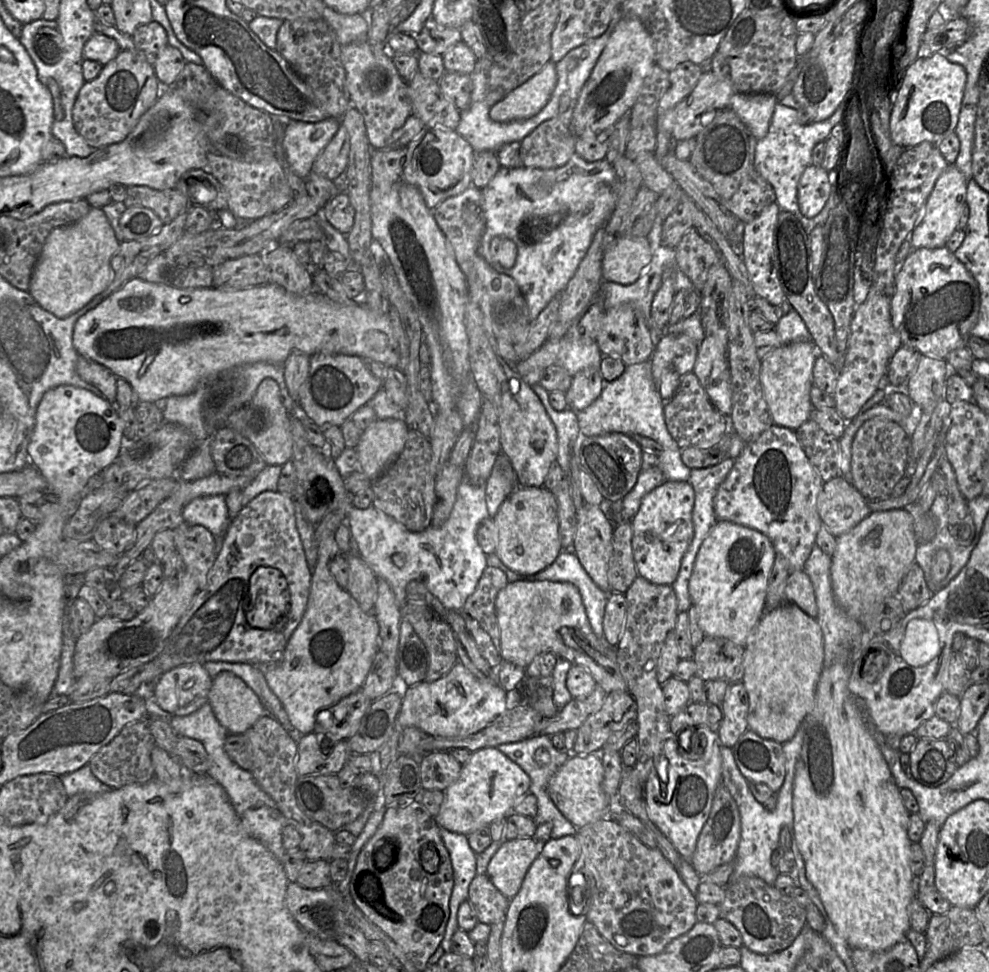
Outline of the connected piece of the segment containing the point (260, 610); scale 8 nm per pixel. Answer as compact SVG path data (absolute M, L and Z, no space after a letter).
M258 567L249 579L249 603L244 607L247 623L257 629L271 629L288 612L287 581L276 568Z

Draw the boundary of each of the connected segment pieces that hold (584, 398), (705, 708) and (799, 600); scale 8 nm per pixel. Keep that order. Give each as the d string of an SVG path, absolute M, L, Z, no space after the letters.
M586 368L572 376L571 386L565 393L567 408L579 412L588 407L601 394L604 379L600 368Z
M690 702L683 710L670 718L669 730L670 734L677 734L692 726L706 726L718 732L721 720L721 706Z
M804 570L792 571L784 590L785 603L793 603L812 618L817 617L818 607L813 584Z

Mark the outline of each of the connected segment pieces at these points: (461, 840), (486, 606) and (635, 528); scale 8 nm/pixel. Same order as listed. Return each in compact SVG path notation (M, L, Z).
M440 827L440 836L447 848L454 874L454 887L450 897L450 914L445 934L440 946L444 952L451 951L451 939L458 929L457 913L460 904L468 899L468 889L471 881L477 875L476 856L470 848L468 838L464 834L451 832Z
M487 566L478 581L475 591L467 598L461 610L467 631L474 639L479 652L492 670L498 668L503 662L495 600L499 591L507 584L508 580L505 572L499 568Z
M665 481L646 494L632 518L632 549L638 575L657 585L672 585L693 537L695 492L688 481Z

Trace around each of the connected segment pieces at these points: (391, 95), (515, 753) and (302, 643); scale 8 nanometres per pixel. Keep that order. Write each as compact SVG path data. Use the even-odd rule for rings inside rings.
M368 41L341 47L350 102L363 118L369 144L377 150L386 147L393 132L412 114L407 82L398 73L392 55L386 48L373 48Z
M533 735L522 741L500 744L497 749L520 766L529 776L531 780L529 793L536 797L538 806L537 814L533 818L535 824L538 826L544 822L552 822L553 829L550 837L553 839L575 835L577 828L563 816L547 792L549 779L568 760L572 753L557 750L551 743L551 736L548 735Z
M334 534L318 542L317 552L318 560L312 570L309 597L300 624L284 648L281 660L258 666L262 668L269 688L282 703L292 727L301 735L314 731L316 716L321 710L361 689L379 651L379 625L374 614L364 612L330 573L329 561L340 552Z

